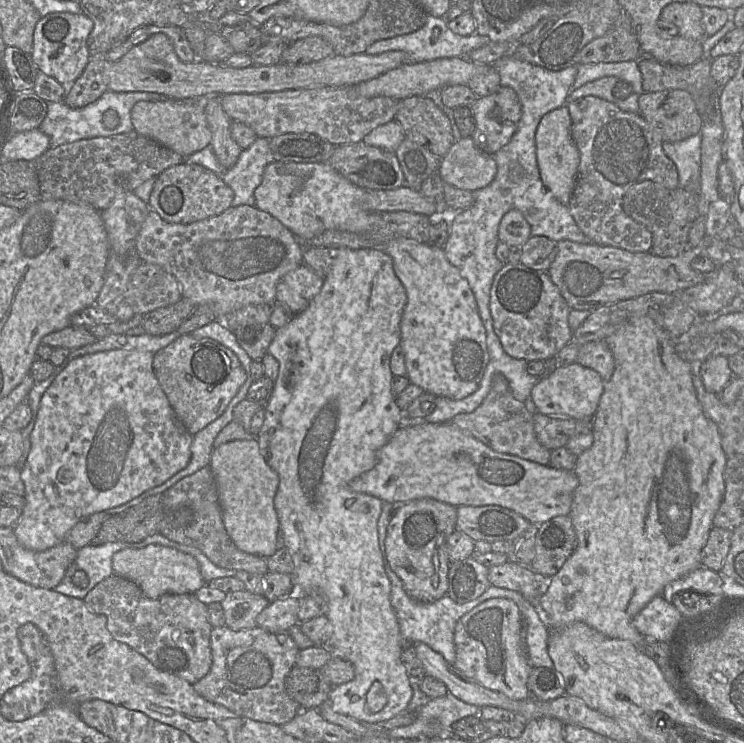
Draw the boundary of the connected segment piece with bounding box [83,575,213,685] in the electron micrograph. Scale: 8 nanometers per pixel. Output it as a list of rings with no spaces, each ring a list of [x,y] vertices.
[[[112,575],[98,583],[83,599],[88,608],[104,615],[107,629],[119,642],[145,656],[156,668],[180,677],[192,685],[203,678],[212,665],[211,631],[208,607],[194,594],[165,594],[157,599],[147,597],[133,581]]]

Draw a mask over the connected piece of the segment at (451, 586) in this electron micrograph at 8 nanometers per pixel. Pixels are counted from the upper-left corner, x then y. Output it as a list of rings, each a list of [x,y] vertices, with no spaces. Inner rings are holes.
[[[472,556],[451,563],[446,594],[459,604],[478,598],[491,586],[488,568]]]

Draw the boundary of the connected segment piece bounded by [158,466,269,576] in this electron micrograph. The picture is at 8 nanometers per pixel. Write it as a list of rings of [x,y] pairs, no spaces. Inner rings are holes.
[[[209,466],[186,476],[162,493],[164,517],[159,531],[164,537],[199,549],[216,566],[264,576],[267,559],[239,550],[228,536],[222,517],[217,484]]]

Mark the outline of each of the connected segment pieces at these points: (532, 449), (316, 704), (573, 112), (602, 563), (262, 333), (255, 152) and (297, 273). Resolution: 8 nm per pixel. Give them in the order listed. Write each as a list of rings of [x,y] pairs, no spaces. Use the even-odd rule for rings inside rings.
[[[500,373],[494,375],[491,389],[483,402],[473,412],[454,416],[451,422],[496,452],[549,465],[551,450],[538,441],[533,414],[525,408],[523,402],[513,397],[507,379]]]
[[[294,665],[285,678],[285,687],[300,709],[305,710],[319,709],[334,686],[326,681],[319,669]]]
[[[586,96],[566,106],[572,121],[572,138],[580,154],[578,176],[568,205],[577,226],[591,243],[631,252],[651,252],[652,233],[623,211],[623,199],[626,193],[645,180],[654,181],[669,190],[678,188],[678,171],[664,153],[663,140],[640,113],[625,112],[601,98]]]
[[[642,317],[624,325],[604,341],[613,354],[615,368],[610,380],[604,382],[604,390],[592,419],[593,444],[577,456],[573,469],[578,478],[578,485],[573,492],[569,516],[576,533],[577,546],[561,569],[548,580],[546,592],[538,599],[538,608],[552,630],[564,628],[574,622],[583,622],[610,638],[630,641],[642,649],[645,638],[634,627],[634,617],[655,596],[661,595],[667,584],[702,566],[701,552],[725,493],[724,470],[728,456],[722,449],[717,425],[705,416],[697,398],[692,381],[695,367],[676,352],[676,340],[673,340],[652,319]]]
[[[253,319],[242,320],[242,324],[234,330],[234,336],[242,349],[246,351],[248,356],[253,361],[261,361],[268,353],[269,345],[271,344],[276,328],[270,323],[262,324]]]
[[[257,137],[254,143],[241,151],[236,164],[225,169],[220,178],[233,190],[234,198],[232,206],[248,205],[255,206],[254,192],[260,185],[265,167],[274,162],[274,157],[269,146],[269,140]]]
[[[305,264],[285,274],[276,286],[276,302],[285,306],[292,315],[305,311],[320,293],[324,278]]]

